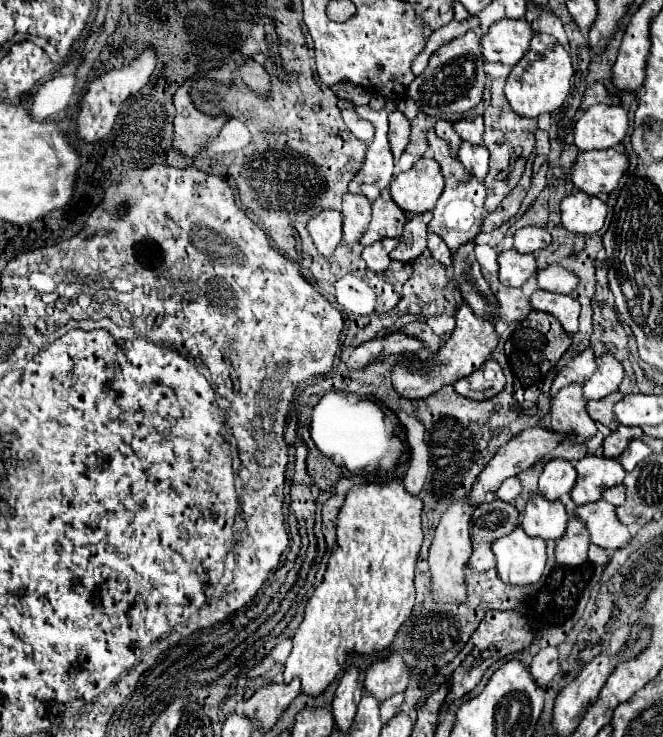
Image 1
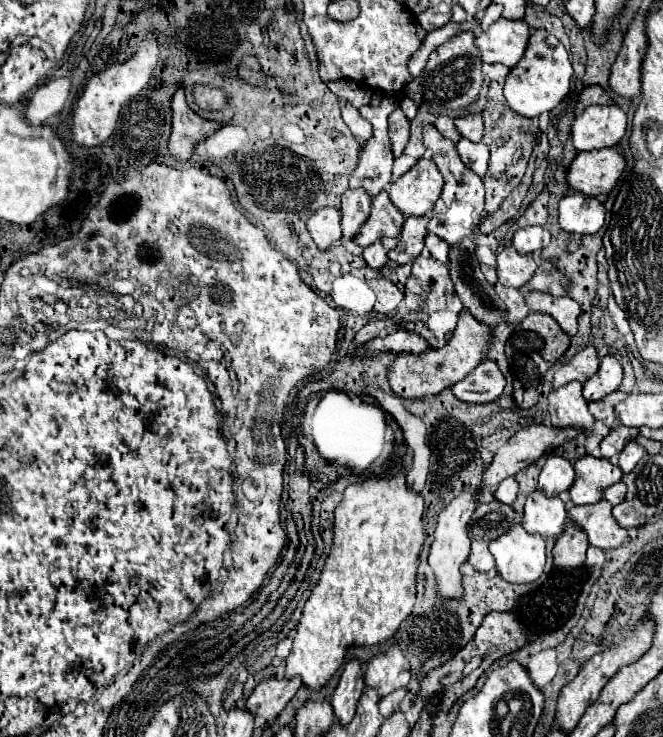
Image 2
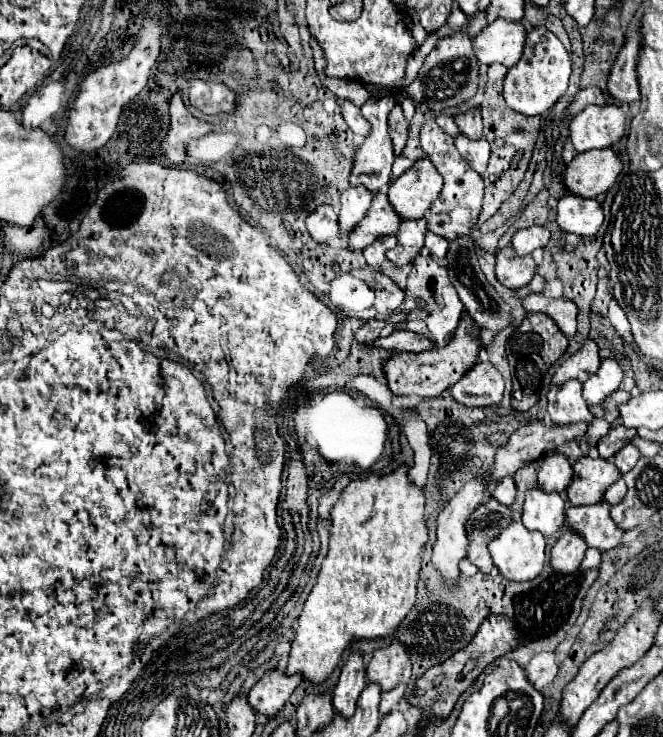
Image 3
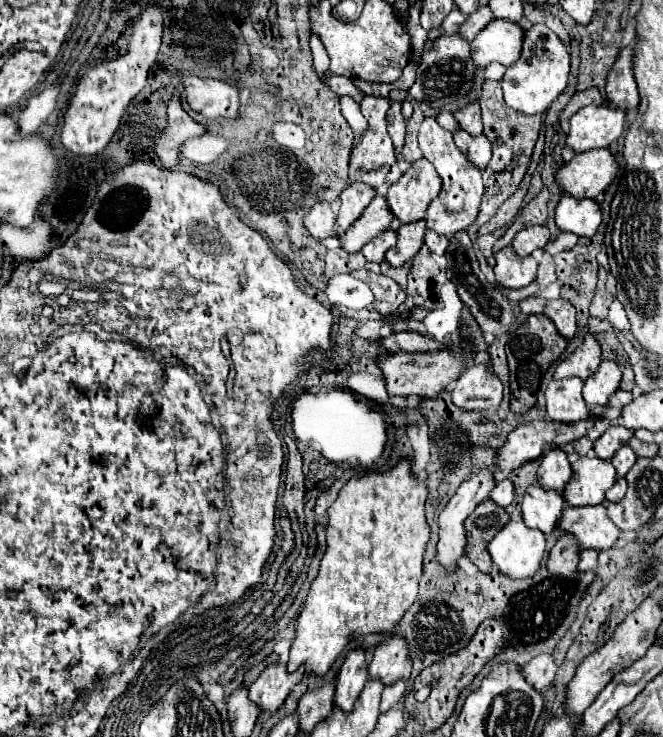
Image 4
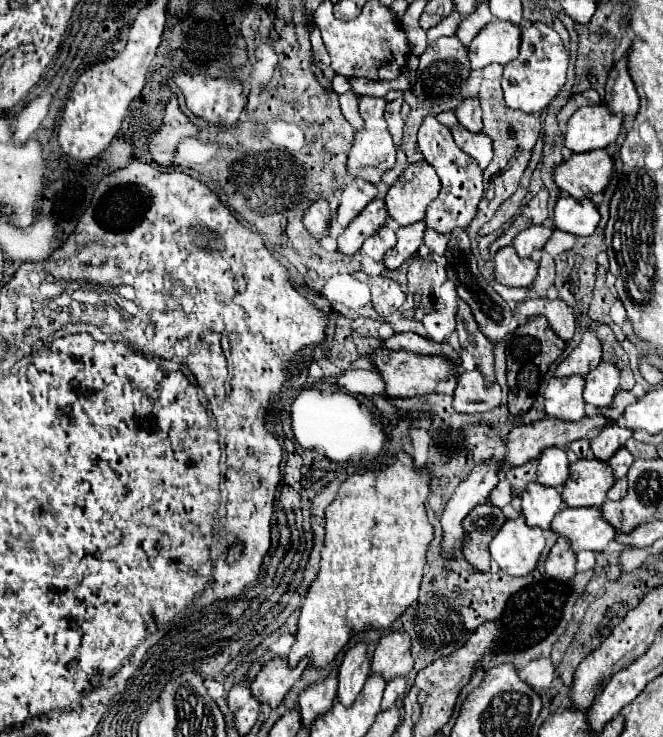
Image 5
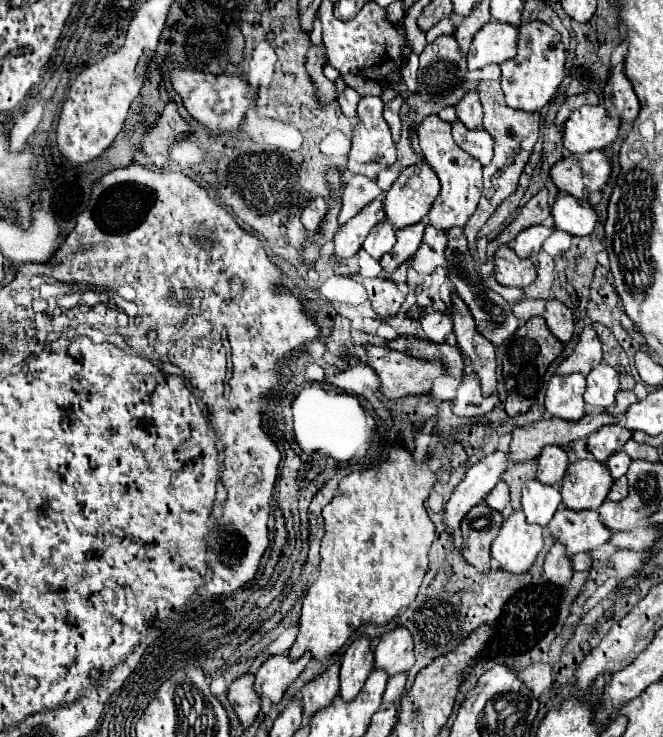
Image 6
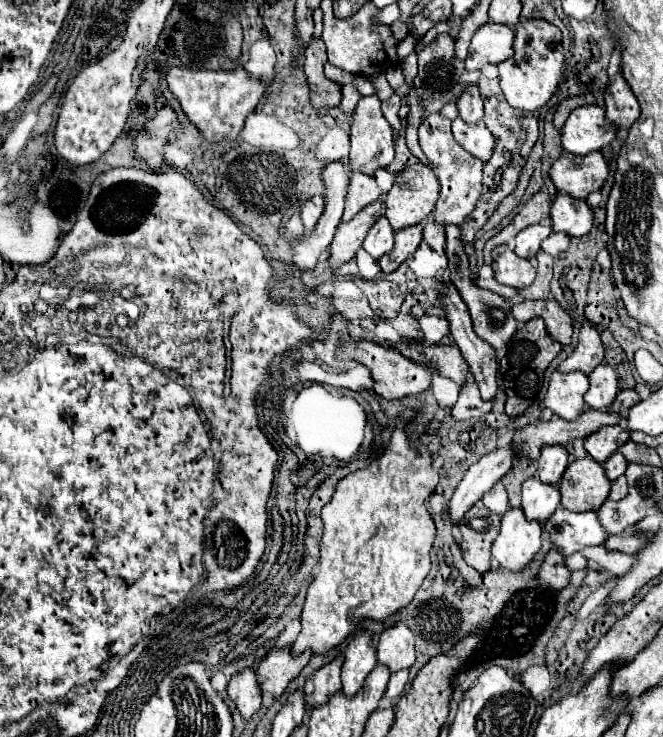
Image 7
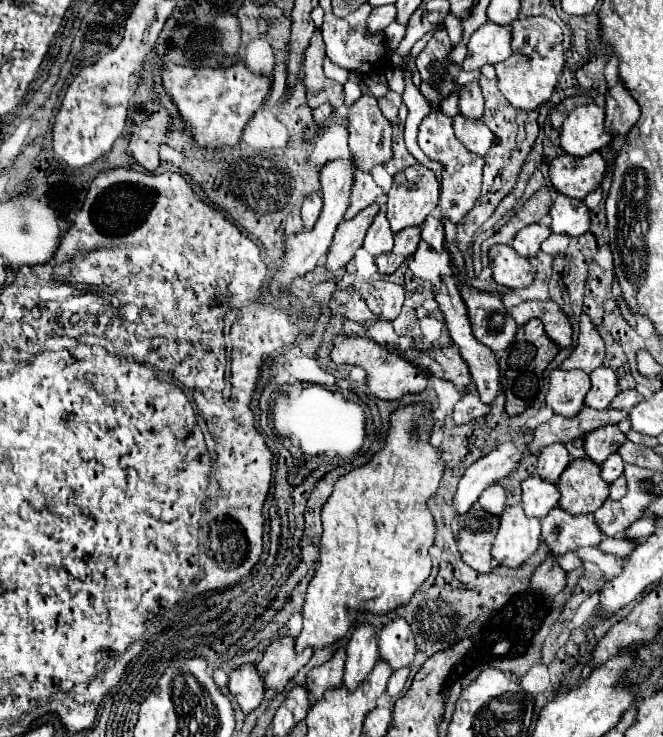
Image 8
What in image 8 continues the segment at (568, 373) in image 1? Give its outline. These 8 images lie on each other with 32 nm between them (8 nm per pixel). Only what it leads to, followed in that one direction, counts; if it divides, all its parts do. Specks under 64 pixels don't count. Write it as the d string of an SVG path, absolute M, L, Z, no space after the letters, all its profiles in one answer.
M582 312L580 316L580 336L578 336L578 344L572 350L572 354L560 364L560 368L564 370L574 370L580 368L584 372L592 372L598 366L602 366L606 356L606 348L604 342L596 330L596 326L592 324L592 320Z

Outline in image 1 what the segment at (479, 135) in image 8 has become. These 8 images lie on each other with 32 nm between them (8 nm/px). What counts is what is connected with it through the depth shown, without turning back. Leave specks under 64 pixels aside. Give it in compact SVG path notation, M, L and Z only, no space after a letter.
M462 142L458 148L458 158L468 172L472 172L478 180L484 180L484 176L488 174L488 150L482 144L476 146Z

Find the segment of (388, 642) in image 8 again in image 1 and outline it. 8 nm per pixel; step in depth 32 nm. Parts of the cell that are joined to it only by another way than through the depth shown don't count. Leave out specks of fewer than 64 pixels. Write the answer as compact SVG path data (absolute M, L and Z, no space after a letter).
M392 652L386 658L372 662L372 666L366 670L364 690L382 702L392 694L406 690L408 680L408 664L404 664L404 658L398 652Z

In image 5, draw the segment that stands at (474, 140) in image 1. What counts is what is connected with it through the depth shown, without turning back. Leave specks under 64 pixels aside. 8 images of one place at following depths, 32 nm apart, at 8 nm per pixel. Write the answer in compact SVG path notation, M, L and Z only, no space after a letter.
M478 98L462 100L462 104L456 108L456 118L466 130L480 132L482 130L482 108L480 108Z

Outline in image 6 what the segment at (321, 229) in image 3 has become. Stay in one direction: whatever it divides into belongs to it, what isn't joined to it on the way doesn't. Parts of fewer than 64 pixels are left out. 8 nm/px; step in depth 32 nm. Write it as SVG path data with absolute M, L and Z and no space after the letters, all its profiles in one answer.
M316 196L314 200L310 200L306 204L306 208L302 212L302 224L304 224L308 234L316 234L318 232L318 226L322 222L326 210L328 210L328 202L324 198L320 198L320 196Z

